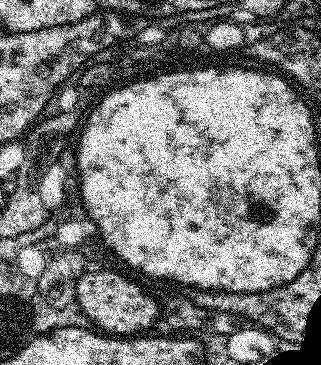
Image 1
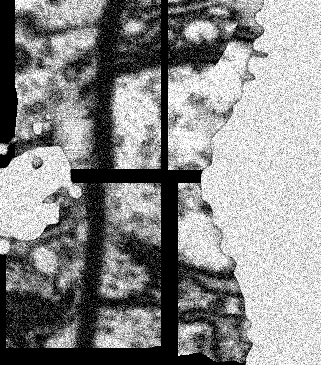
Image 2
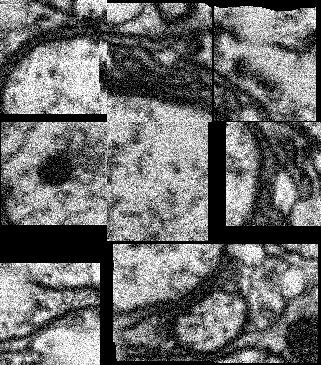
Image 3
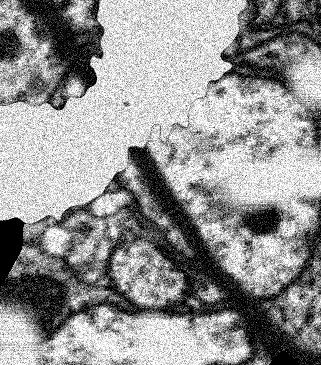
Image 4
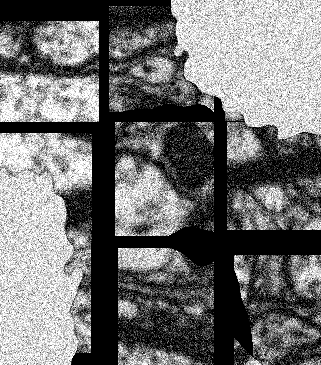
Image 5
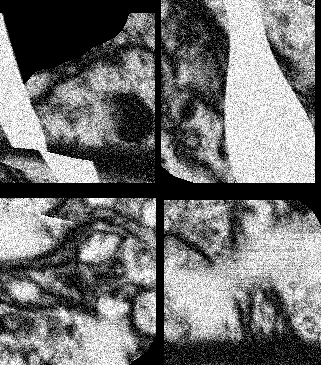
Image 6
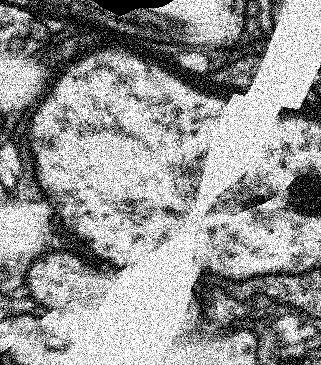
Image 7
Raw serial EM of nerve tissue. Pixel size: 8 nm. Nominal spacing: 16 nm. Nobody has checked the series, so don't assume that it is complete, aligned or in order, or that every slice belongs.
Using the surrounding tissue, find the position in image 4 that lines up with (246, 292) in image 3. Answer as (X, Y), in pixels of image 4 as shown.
(113, 242)

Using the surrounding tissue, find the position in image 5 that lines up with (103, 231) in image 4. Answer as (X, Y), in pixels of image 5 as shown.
(246, 203)

